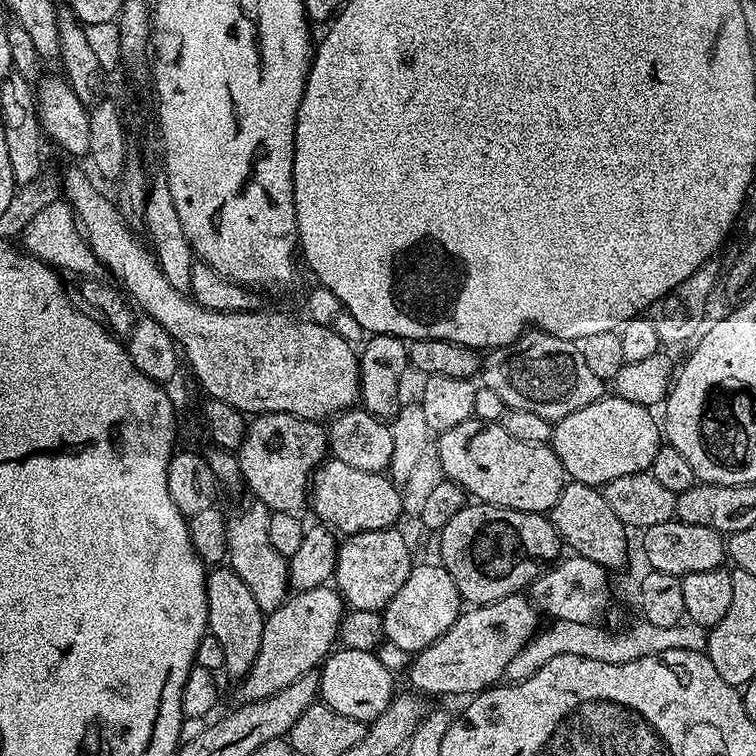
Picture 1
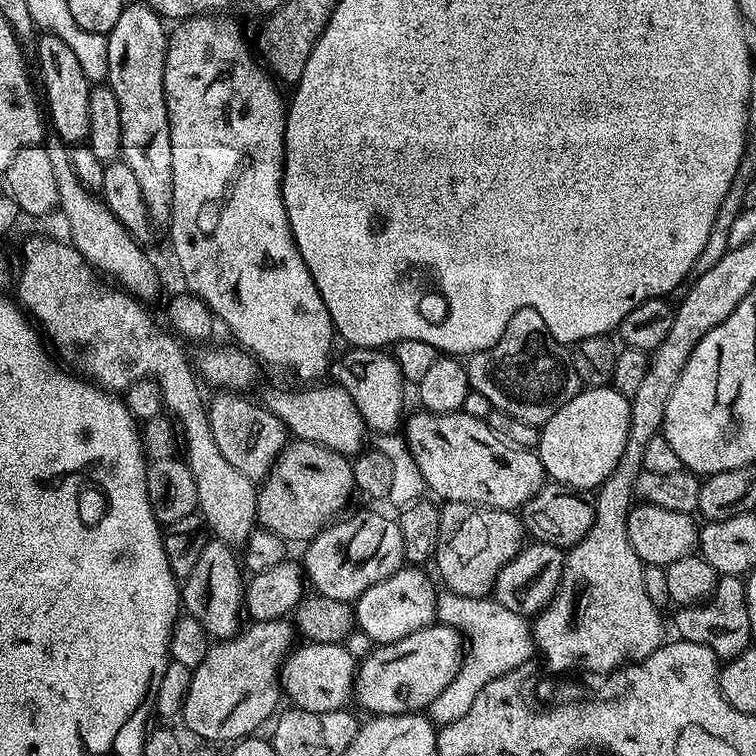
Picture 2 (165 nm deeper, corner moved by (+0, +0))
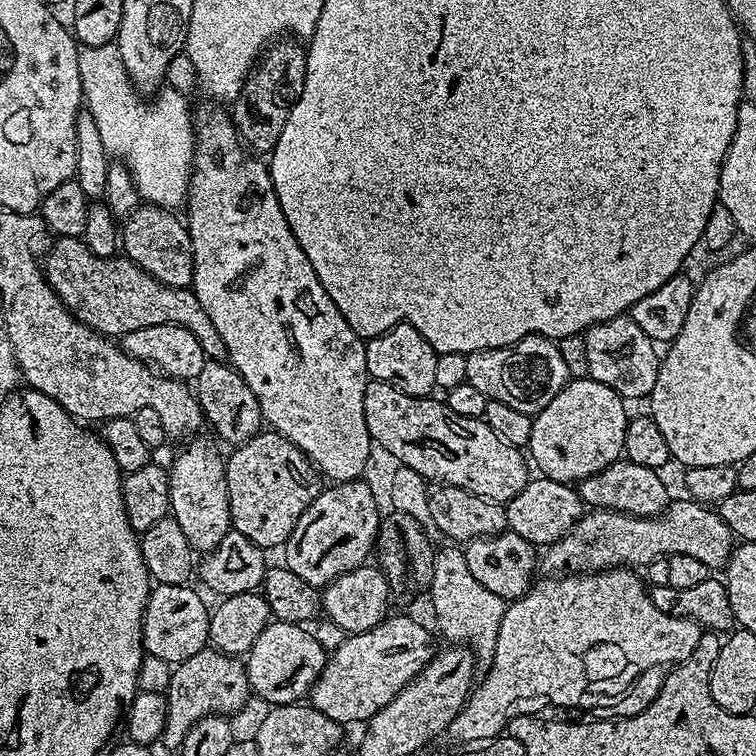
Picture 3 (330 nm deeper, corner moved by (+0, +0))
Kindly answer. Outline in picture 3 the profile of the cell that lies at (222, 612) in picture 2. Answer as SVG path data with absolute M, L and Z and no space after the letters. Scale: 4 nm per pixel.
M192 438L183 445L184 449L176 456L176 461L168 468L170 482L170 515L182 526L190 542L193 553L207 554L213 552L226 538L232 528L228 487L224 473L225 457L212 444L201 438Z

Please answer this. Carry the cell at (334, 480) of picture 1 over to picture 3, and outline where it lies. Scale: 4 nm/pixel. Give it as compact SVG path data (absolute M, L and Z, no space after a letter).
M271 430L257 432L229 452L232 453L227 453L224 473L232 528L238 534L246 534L259 548L279 549L298 526L298 518L306 514L322 491L322 477L316 465L283 434Z

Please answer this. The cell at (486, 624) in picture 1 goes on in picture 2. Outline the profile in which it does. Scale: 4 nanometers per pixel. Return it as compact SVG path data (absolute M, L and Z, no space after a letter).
M433 622L430 627L414 634L406 634L406 638L393 644L373 647L371 654L358 664L355 703L360 703L372 716L423 713L431 709L442 690L454 682L454 674L458 674L465 651L461 634L439 622Z

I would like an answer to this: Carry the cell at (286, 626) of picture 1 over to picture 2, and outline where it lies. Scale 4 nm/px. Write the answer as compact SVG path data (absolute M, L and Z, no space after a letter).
M287 619L257 620L249 625L235 636L217 639L206 658L192 669L182 721L201 741L235 742L259 733L260 727L273 719L276 703L282 700L280 667L294 644L293 625Z

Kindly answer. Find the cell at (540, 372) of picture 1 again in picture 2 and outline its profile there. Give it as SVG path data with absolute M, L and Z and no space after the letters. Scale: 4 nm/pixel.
M533 308L518 310L510 318L502 338L486 350L471 353L466 367L471 391L485 396L495 411L537 426L543 426L582 390L569 349L548 333L542 314Z

